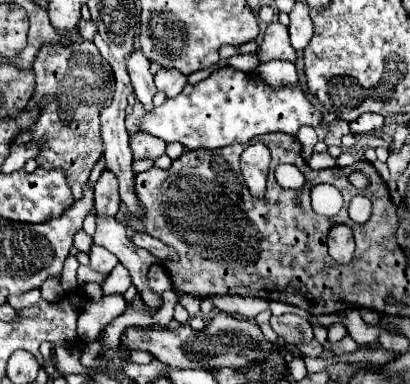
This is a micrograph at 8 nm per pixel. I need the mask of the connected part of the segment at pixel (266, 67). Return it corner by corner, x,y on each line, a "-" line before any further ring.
269,60
263,62
257,68
259,76
269,84
269,86
285,86
285,84
297,84
297,72
291,62
283,60

